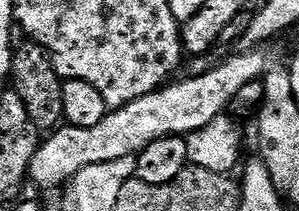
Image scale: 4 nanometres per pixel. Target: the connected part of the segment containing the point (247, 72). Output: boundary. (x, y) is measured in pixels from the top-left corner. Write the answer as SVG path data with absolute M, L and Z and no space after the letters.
M242 51L238 55L238 57L232 57L222 65L214 66L213 69L211 66L199 75L188 75L185 81L173 80L163 89L157 89L156 92L146 95L134 103L123 105L121 109L111 110L102 119L102 123L98 123L98 127L90 127L89 129L57 128L49 136L53 137L49 141L47 138L41 144L40 150L34 155L34 159L30 163L28 175L31 184L36 184L40 189L56 189L59 185L61 187L67 186L72 178L78 175L80 169L85 169L91 165L101 165L114 159L139 155L147 145L163 137L187 138L189 134L213 123L214 119L225 116L234 95L238 95L238 91L242 91L242 87L246 87L246 83L261 80L270 69L270 63L268 63L268 57L264 54L264 51Z

